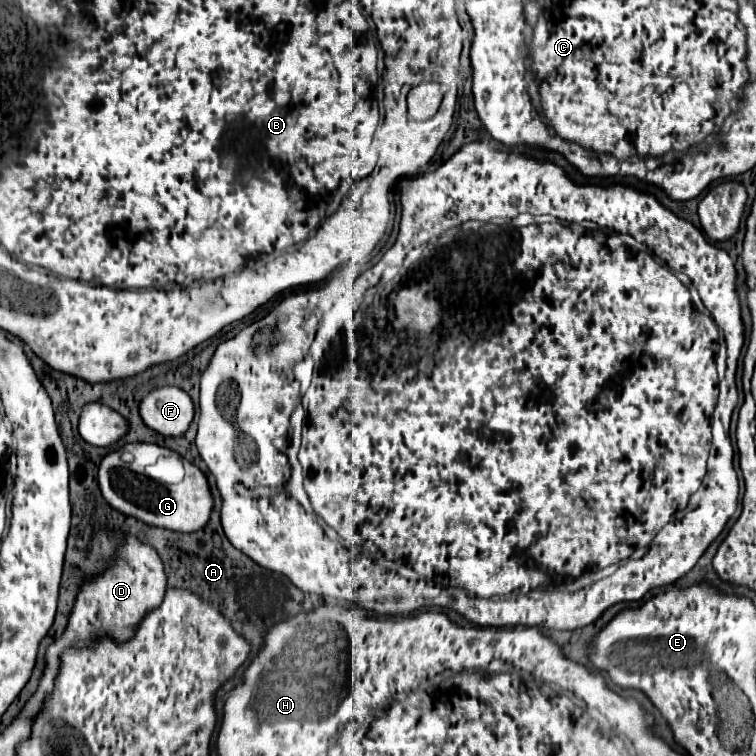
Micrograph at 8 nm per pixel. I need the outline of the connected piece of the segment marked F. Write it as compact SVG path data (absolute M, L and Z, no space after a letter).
M160 387L144 397L140 415L156 433L164 437L182 437L194 419L194 405L182 389Z

